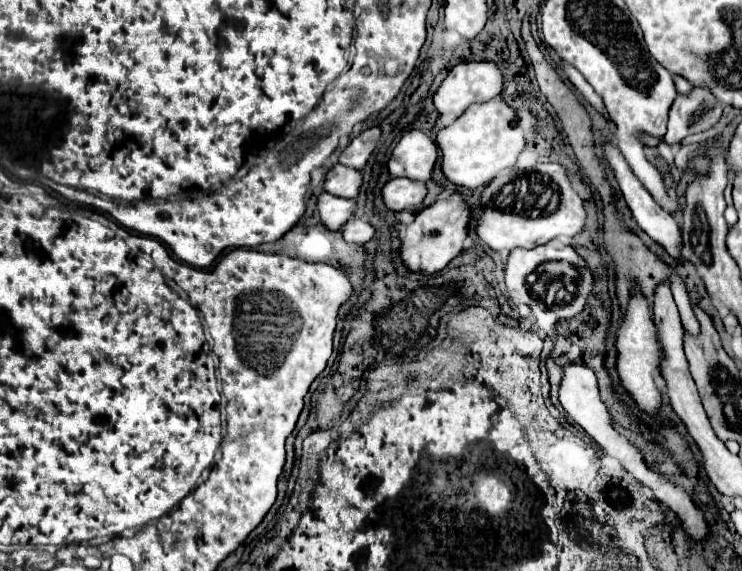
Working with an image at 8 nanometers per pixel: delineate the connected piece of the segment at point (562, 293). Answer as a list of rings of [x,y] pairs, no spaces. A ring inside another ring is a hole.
[[[557,239],[531,251],[511,251],[509,263],[505,267],[505,285],[509,289],[511,301],[515,305],[527,305],[531,311],[549,311],[557,319],[571,319],[583,313],[583,307],[587,307],[587,299],[593,291],[593,283],[595,275],[587,261],[571,245],[565,245]]]

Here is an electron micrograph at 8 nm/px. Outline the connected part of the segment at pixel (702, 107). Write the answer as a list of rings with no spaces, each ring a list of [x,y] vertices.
[[[693,87],[689,95],[677,95],[669,109],[667,145],[679,145],[683,137],[707,131],[711,125],[705,125],[705,121],[713,121],[715,125],[721,119],[721,113],[723,105],[705,87]]]

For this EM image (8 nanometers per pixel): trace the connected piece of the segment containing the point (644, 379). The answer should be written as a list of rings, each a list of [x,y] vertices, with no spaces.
[[[633,295],[629,307],[627,307],[627,315],[621,323],[619,335],[617,335],[617,373],[621,377],[621,383],[625,387],[625,391],[635,399],[635,403],[647,411],[653,413],[661,407],[661,391],[657,389],[655,381],[653,381],[653,373],[659,371],[659,363],[663,359],[661,347],[659,347],[659,339],[657,339],[657,329],[653,323],[653,311],[647,303],[647,299],[643,299],[643,295]]]

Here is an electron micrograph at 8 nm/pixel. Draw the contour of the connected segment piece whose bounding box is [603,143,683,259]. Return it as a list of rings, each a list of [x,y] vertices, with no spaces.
[[[605,143],[605,145],[603,145],[603,151],[605,151],[605,157],[607,157],[611,169],[615,171],[617,183],[619,183],[619,187],[621,187],[621,191],[623,191],[623,197],[625,197],[629,209],[633,211],[633,217],[637,219],[639,227],[641,227],[657,245],[661,245],[673,259],[681,259],[681,257],[683,257],[683,249],[681,249],[683,243],[681,243],[681,233],[679,233],[677,221],[675,221],[667,211],[663,211],[663,209],[653,201],[653,197],[645,191],[645,187],[635,179],[635,175],[631,173],[629,165],[625,163],[625,159],[623,159],[623,155],[621,155],[621,151],[619,151],[619,147],[617,147],[615,143]]]

